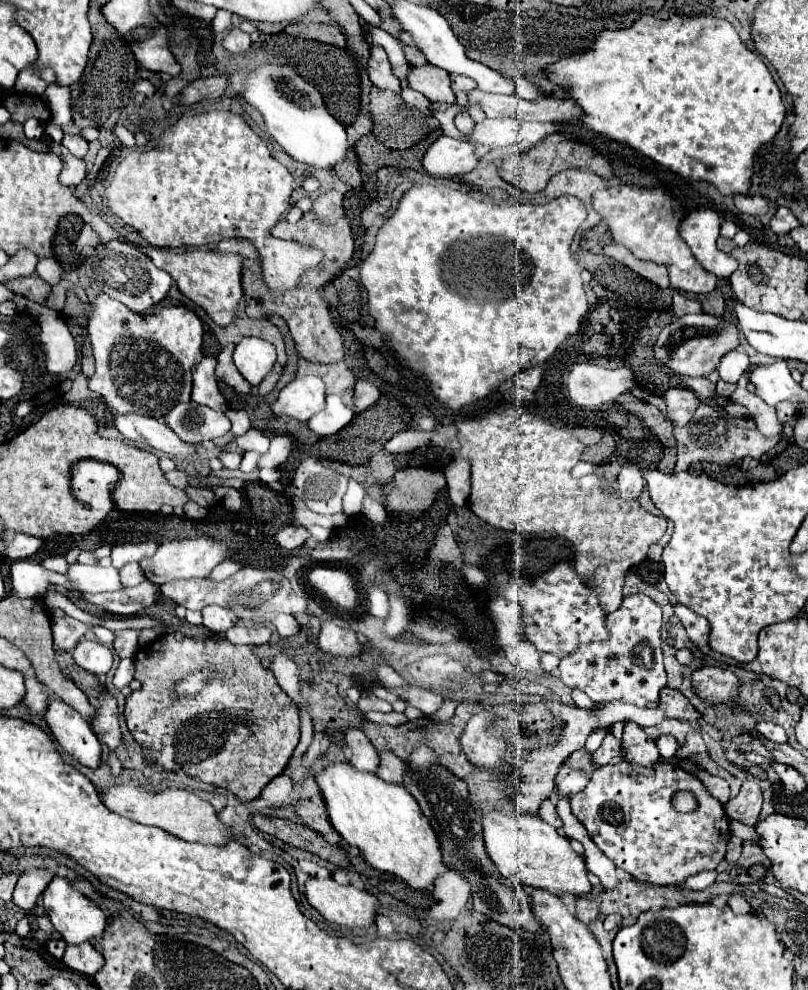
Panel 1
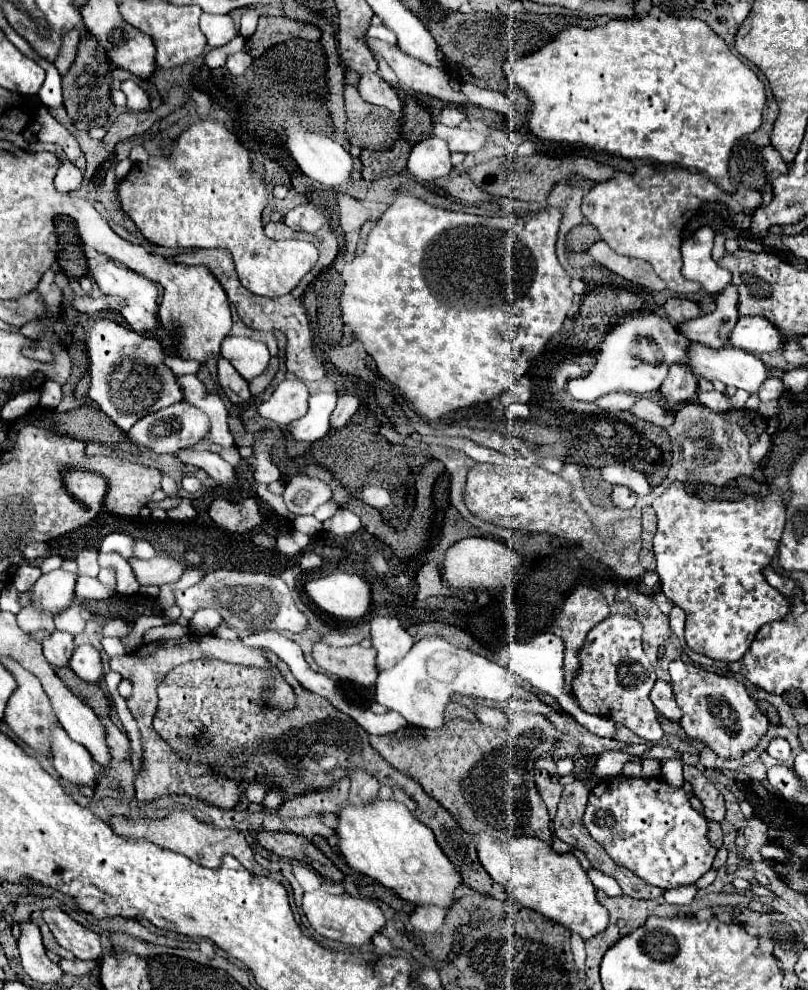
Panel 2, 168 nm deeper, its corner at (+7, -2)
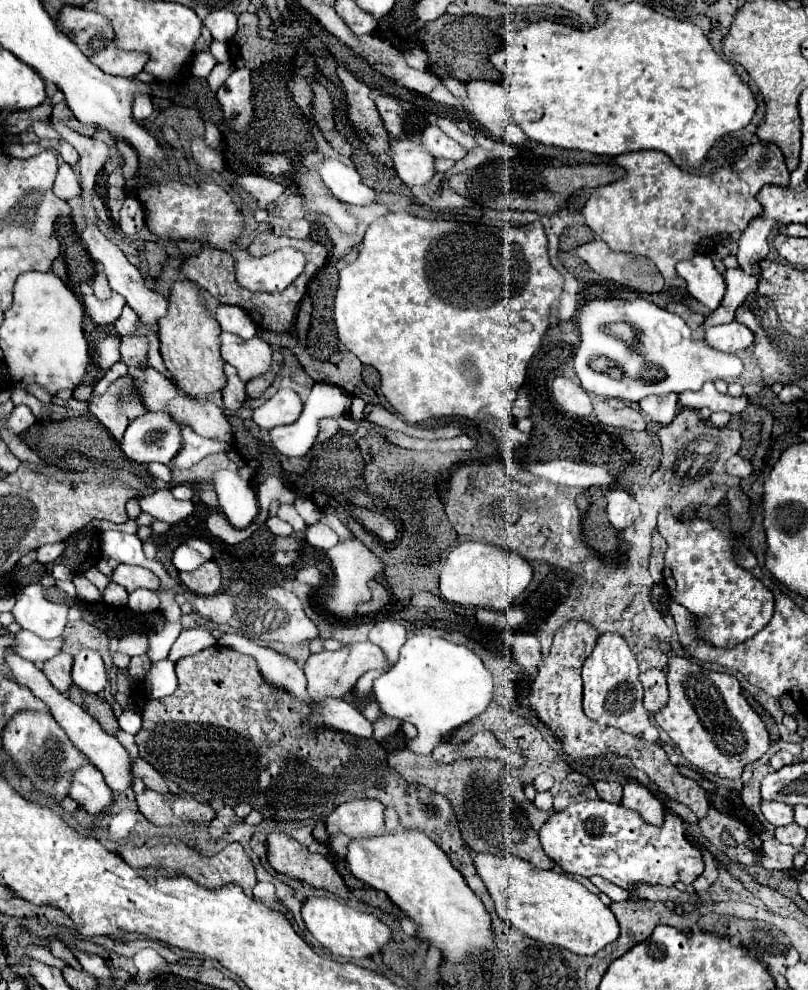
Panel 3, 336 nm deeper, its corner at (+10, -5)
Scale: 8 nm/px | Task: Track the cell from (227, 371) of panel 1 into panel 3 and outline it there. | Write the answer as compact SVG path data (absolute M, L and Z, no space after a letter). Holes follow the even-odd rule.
M226 364L224 366L224 372L226 372L226 386L222 390L222 398L224 398L224 408L226 410L238 410L244 400L246 400L246 390L244 390L244 382L238 378L238 372L234 366Z

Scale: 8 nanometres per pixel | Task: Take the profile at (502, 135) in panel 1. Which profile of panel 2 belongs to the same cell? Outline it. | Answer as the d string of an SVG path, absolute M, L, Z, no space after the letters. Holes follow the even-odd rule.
M433 123L433 135L445 139L451 151L461 151L461 153L473 153L473 151L481 149L485 145L485 141L489 139L489 135L479 133L475 129L467 129L467 131L459 129L459 127L451 129L441 123Z

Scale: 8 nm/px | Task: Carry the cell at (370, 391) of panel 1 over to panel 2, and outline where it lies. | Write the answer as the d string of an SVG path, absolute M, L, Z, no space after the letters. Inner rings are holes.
M351 393L341 395L339 401L337 401L337 407L335 407L333 415L331 415L331 427L333 427L333 429L343 427L343 425L353 417L353 413L355 413L357 409L359 409L359 399L357 399L355 395L351 395Z

